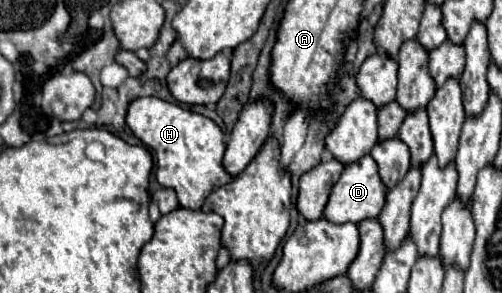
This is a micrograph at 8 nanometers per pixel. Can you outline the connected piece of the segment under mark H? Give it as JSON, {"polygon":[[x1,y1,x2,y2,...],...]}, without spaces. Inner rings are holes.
{"polygon":[[140,97,130,103,126,123,154,153,158,183,172,187,182,207,200,209,214,189,232,181,232,175,222,165,226,151,224,133,212,119,158,97]]}

